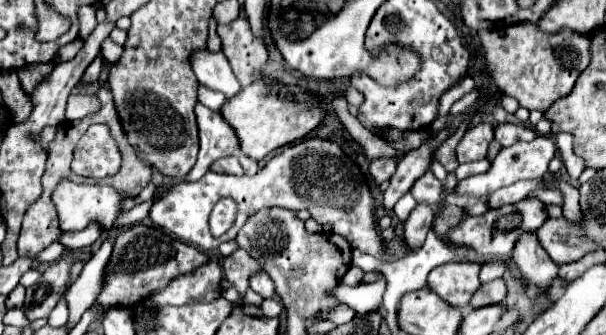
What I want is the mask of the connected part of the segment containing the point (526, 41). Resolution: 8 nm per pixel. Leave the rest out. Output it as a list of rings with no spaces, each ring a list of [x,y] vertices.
[[[516,23],[506,29],[506,37],[500,37],[496,31],[484,31],[478,35],[482,41],[482,49],[484,49],[486,73],[494,79],[494,83],[504,95],[518,99],[518,103],[530,111],[532,109],[548,111],[556,99],[566,97],[572,91],[578,75],[590,65],[590,39],[572,29],[562,29],[558,33],[546,33],[536,23]]]

